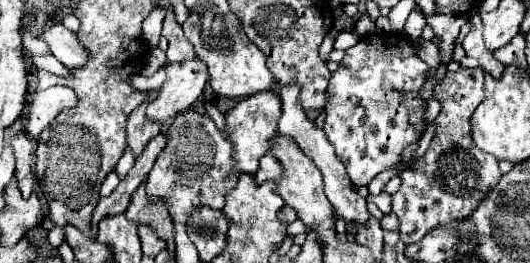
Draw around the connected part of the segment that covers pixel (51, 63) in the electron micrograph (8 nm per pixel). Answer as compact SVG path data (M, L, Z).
M23 48L23 56L25 58L31 58L31 62L37 66L37 68L43 68L43 70L49 70L53 74L59 74L59 76L65 76L67 74L67 68L53 56L53 54L43 54L43 56L35 56L31 54L27 48Z

